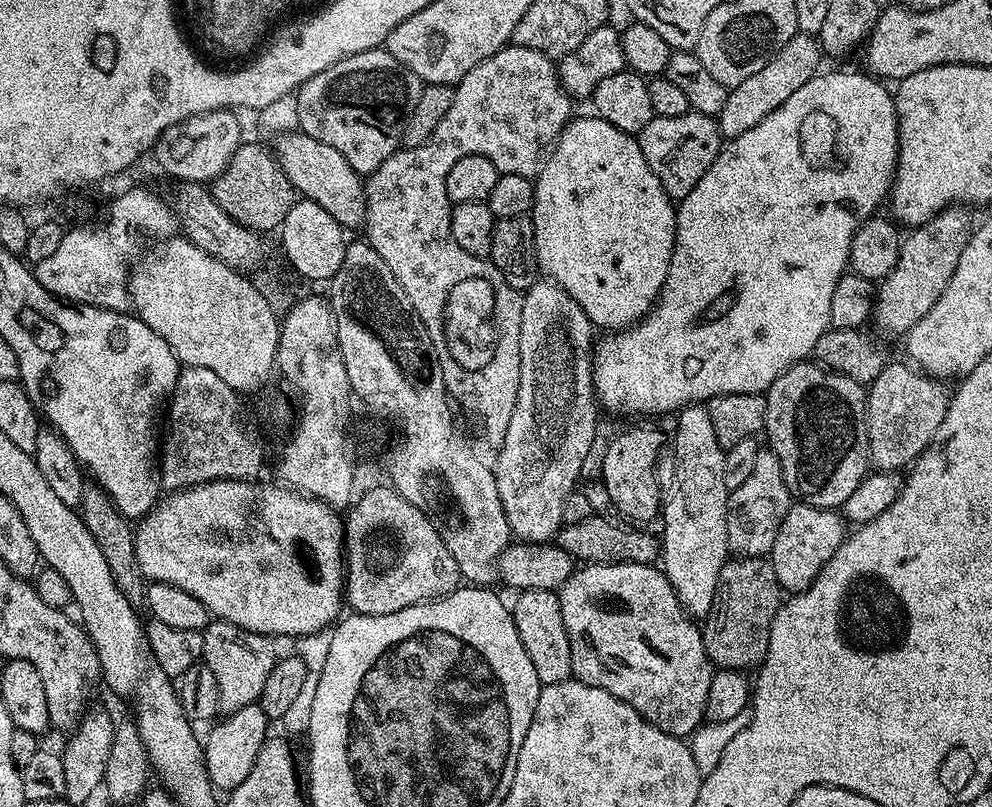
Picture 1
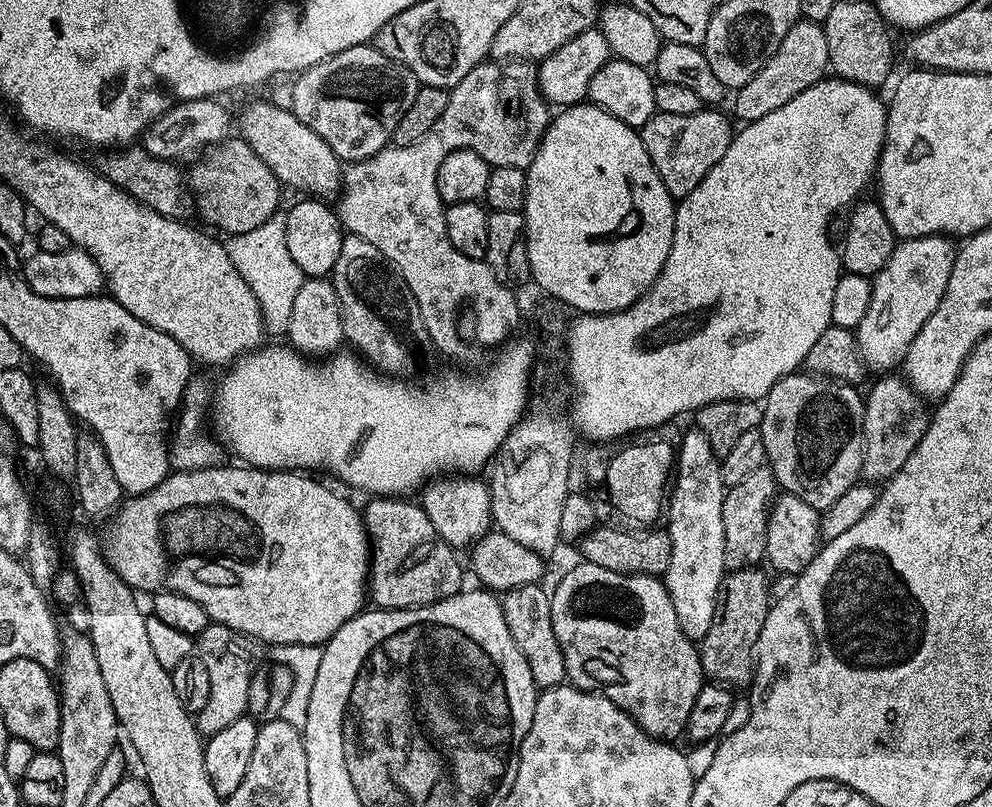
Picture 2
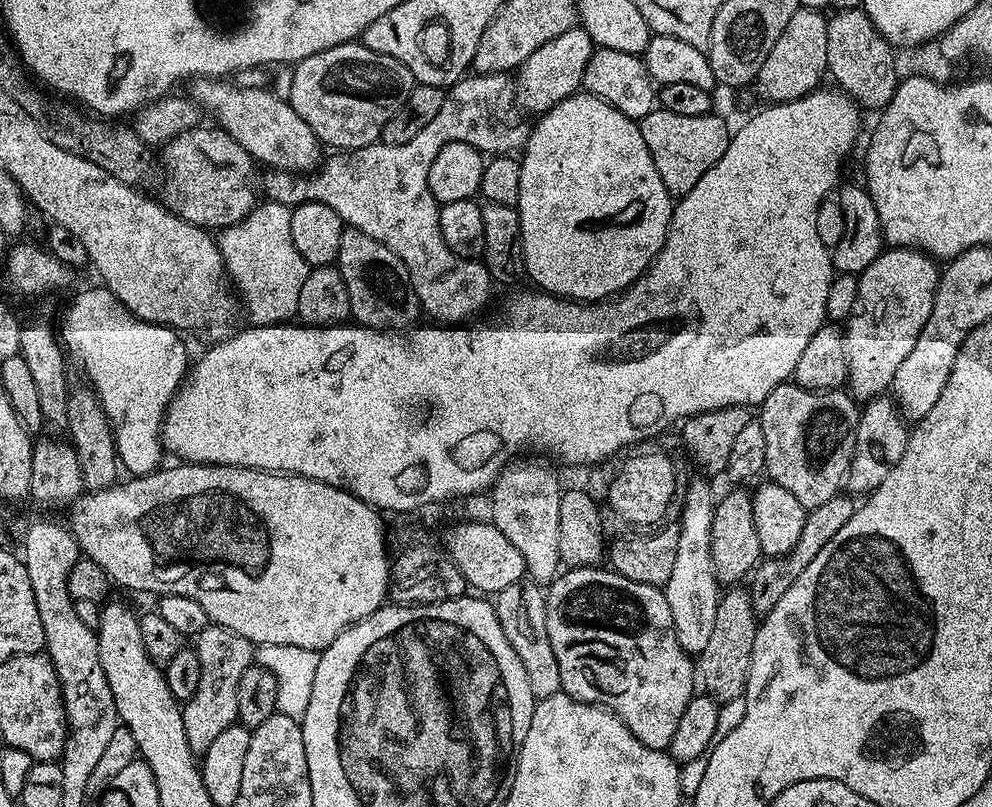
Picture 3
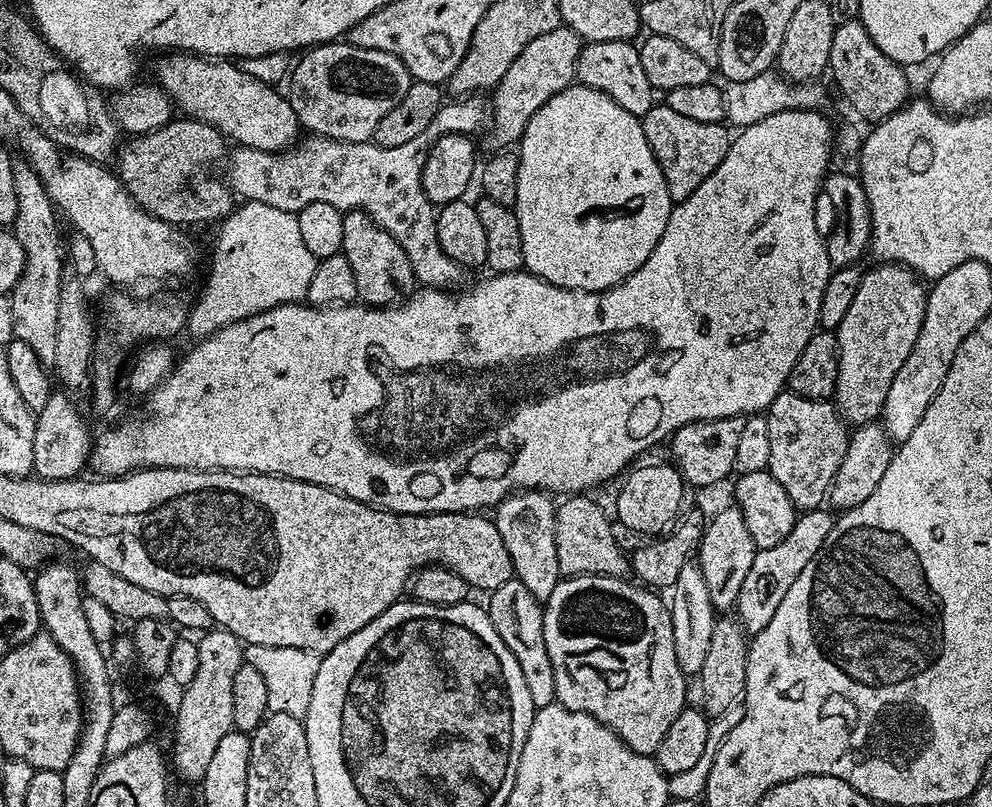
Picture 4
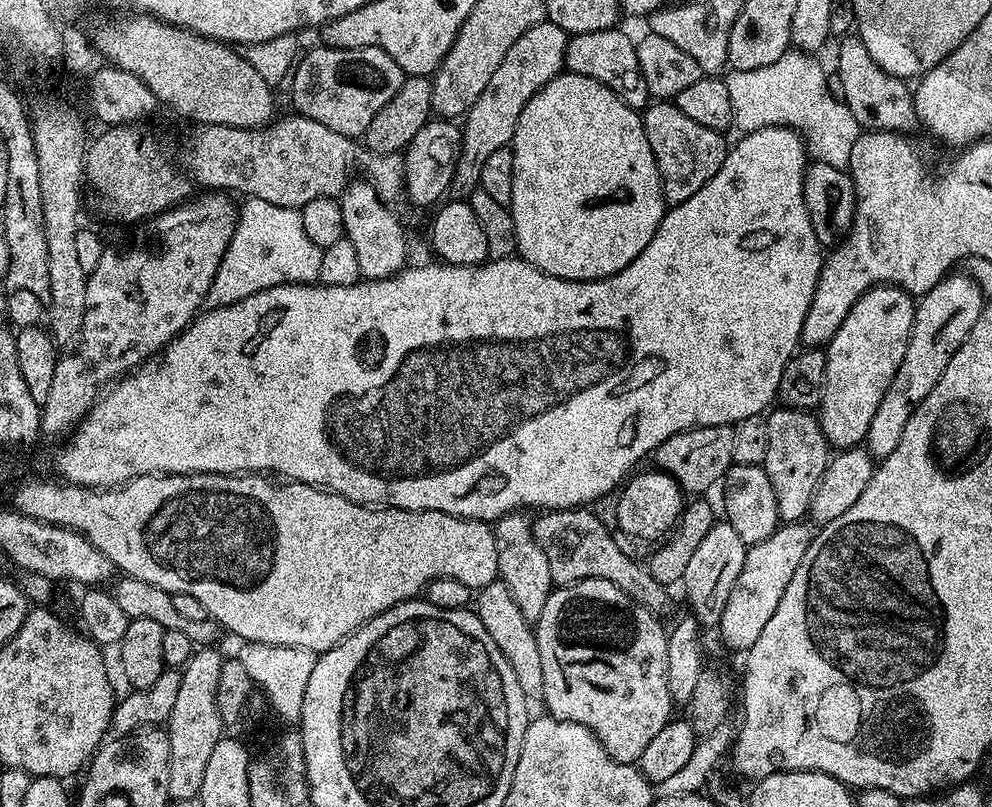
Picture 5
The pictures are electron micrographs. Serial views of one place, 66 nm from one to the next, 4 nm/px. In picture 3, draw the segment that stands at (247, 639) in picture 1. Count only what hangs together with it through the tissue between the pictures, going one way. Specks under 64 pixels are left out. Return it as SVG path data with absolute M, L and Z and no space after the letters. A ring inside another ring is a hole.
M209 623L200 636L195 637L194 647L198 654L198 662L202 662L202 682L198 682L198 690L194 690L194 698L183 705L184 725L186 726L186 742L190 742L190 750L203 754L230 725L238 720L238 686L242 682L242 674L254 663L254 645L251 640L242 638L242 634L234 634L221 624Z

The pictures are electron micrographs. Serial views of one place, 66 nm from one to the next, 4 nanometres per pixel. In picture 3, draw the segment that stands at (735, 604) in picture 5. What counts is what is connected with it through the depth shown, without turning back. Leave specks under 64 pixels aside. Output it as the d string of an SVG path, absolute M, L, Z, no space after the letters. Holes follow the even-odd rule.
M837 494L830 498L830 502L822 502L822 506L811 509L804 517L802 538L797 542L795 550L787 556L761 559L756 565L750 576L750 595L754 610L758 614L767 614L774 610L774 606L778 606L778 598L782 598L782 594L786 594L786 590L794 586L798 574L802 574L802 570L806 570L806 566L814 562L818 550L822 550L822 546L826 546L826 542L830 542L830 538L834 538L834 534L838 534L838 530L842 530L846 522L850 522L850 518L854 518L858 504L851 499L855 500L851 495Z

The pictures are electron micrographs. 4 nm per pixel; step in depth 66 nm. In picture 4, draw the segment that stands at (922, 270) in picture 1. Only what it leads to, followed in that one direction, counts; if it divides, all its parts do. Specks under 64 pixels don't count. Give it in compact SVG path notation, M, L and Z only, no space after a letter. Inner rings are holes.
M880 262L875 266L861 275L854 302L850 302L846 318L834 330L838 354L834 403L849 426L870 424L879 417L890 382L902 370L902 362L910 358L926 314L928 288L921 277L903 264Z

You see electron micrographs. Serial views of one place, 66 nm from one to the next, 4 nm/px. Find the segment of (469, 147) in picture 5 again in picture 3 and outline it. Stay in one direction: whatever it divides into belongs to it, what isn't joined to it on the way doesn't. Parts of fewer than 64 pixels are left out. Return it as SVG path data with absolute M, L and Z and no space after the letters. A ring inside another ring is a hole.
M579 26L566 30L566 34L558 34L558 38L550 38L550 42L538 46L538 50L534 50L534 54L530 54L530 58L526 58L526 62L515 73L515 103L528 112L543 114L558 106L558 102L581 91L586 62L590 62L593 51L590 34L586 34L586 30Z

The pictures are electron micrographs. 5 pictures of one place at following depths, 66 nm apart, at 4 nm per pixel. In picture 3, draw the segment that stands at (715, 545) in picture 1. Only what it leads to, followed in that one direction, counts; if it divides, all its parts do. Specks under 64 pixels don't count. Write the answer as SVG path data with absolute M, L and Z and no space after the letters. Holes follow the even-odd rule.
M701 479L692 480L688 484L684 509L678 517L678 559L674 562L670 578L662 586L666 602L670 602L670 618L674 618L674 634L678 638L678 646L682 646L682 650L690 654L699 654L706 650L706 642L710 639L714 627L714 614L718 614L718 602L722 595L712 561L711 530L716 500L708 489L708 480Z

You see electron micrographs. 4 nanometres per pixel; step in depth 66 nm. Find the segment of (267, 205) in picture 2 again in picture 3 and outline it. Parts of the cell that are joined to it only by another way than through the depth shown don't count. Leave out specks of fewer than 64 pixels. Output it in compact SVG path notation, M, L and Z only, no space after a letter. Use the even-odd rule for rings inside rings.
M197 126L163 145L158 160L164 163L164 181L158 199L165 208L199 228L223 230L242 222L258 204L252 185L252 156L219 126Z

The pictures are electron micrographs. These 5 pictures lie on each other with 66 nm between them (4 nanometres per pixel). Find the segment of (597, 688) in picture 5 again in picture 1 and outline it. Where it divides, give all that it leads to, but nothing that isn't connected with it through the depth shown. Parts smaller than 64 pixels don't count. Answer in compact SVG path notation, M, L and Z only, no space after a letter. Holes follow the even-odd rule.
M585 563L573 571L572 576L565 584L560 585L558 595L560 605L562 606L562 622L566 626L566 634L570 638L572 676L575 679L590 686L598 686L602 690L614 694L614 698L618 698L622 702L629 704L634 710L638 710L638 714L642 714L642 718L646 718L646 722L658 726L658 730L662 730L671 736L679 736L681 738L691 737L692 733L701 724L705 723L714 665L706 654L704 633L701 625L693 617L689 616L688 611L680 605L678 594L672 589L672 584L664 577L663 571L659 567L652 564Z

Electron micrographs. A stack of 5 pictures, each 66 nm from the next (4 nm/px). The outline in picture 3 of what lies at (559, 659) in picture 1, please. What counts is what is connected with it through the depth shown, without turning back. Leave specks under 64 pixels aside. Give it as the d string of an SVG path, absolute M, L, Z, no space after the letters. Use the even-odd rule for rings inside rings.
M528 578L514 582L514 586L506 586L506 590L494 596L502 634L506 634L506 642L514 646L514 654L518 654L518 662L522 662L526 670L526 678L530 678L530 690L537 700L545 700L562 690L558 658L554 658L554 646L550 646L550 634L546 634L547 605L545 589Z

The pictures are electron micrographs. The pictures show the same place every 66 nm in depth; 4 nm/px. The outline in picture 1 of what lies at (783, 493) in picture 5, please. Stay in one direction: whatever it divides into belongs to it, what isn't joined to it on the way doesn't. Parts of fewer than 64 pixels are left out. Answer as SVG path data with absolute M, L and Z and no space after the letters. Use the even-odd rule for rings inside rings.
M819 362L792 364L773 382L764 396L766 422L763 435L768 435L767 447L782 462L786 486L797 501L816 508L839 509L858 490L870 471L868 447L868 393L865 385L837 372L831 372Z

